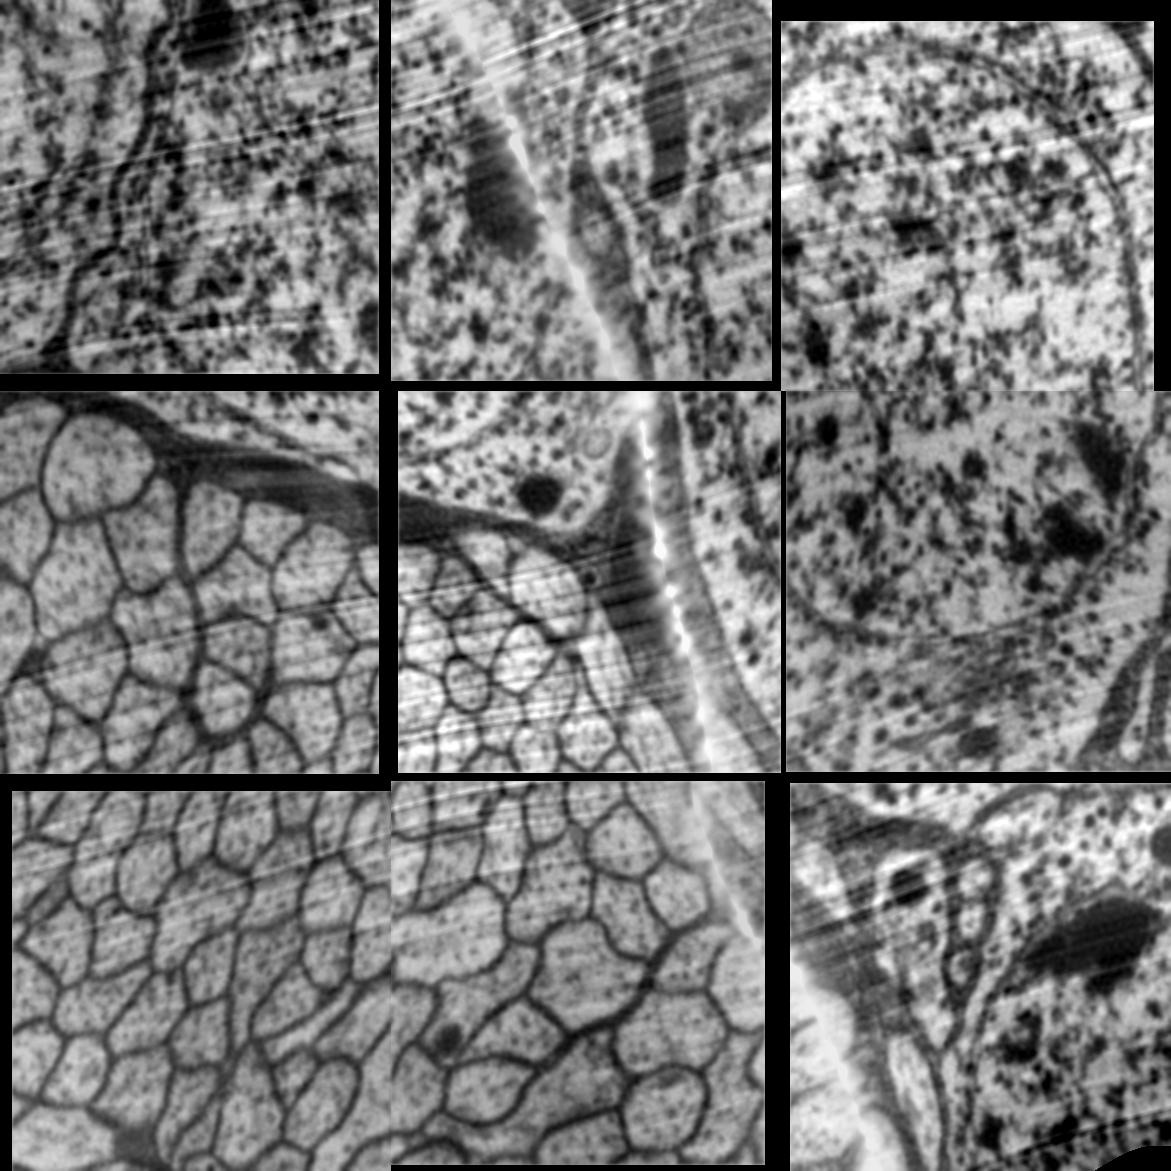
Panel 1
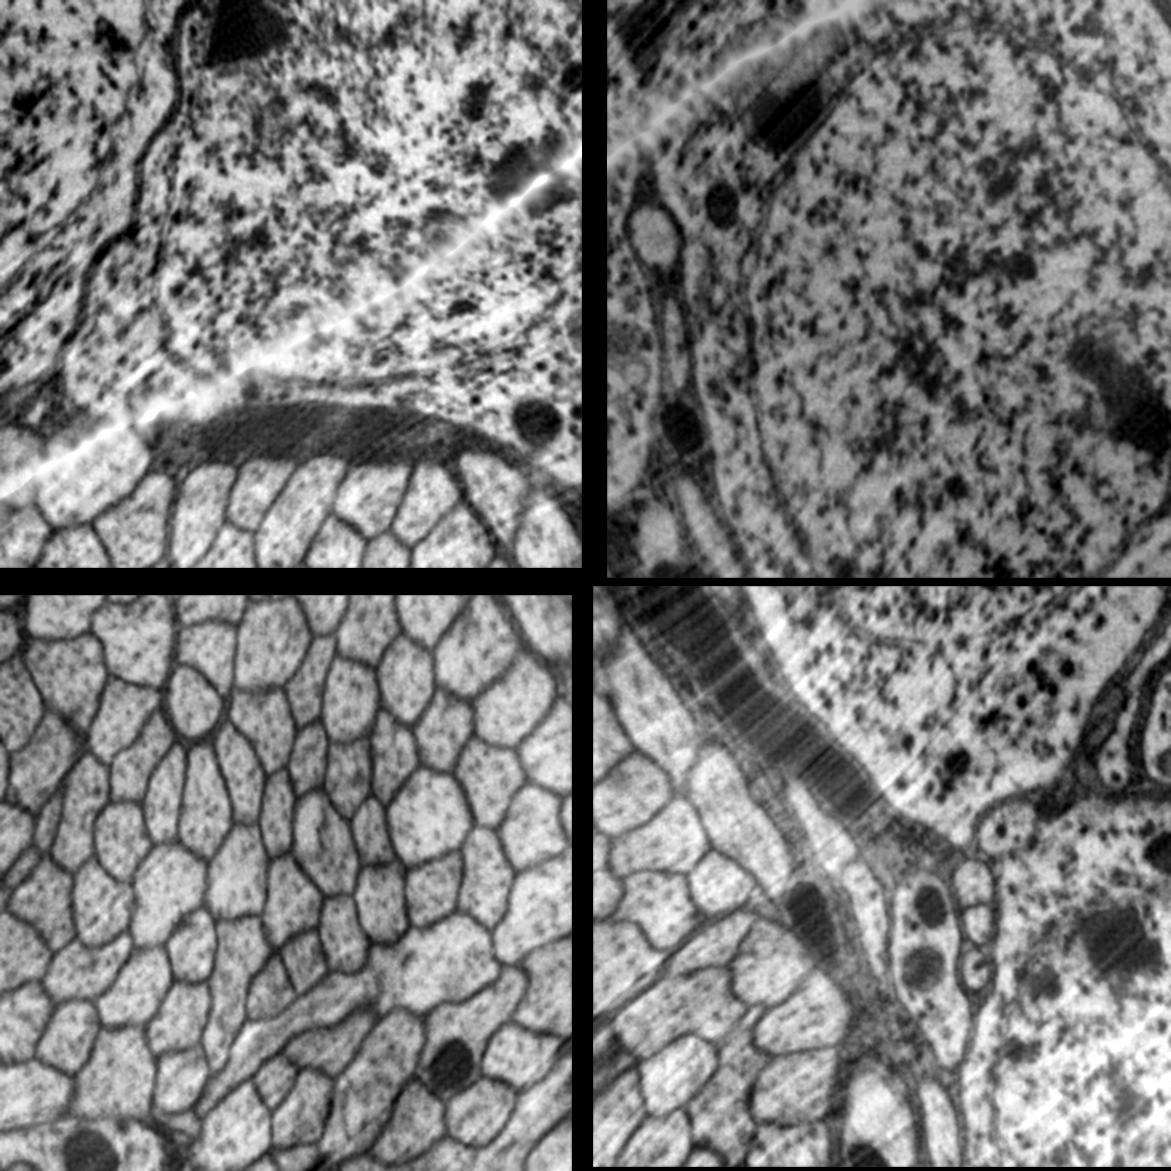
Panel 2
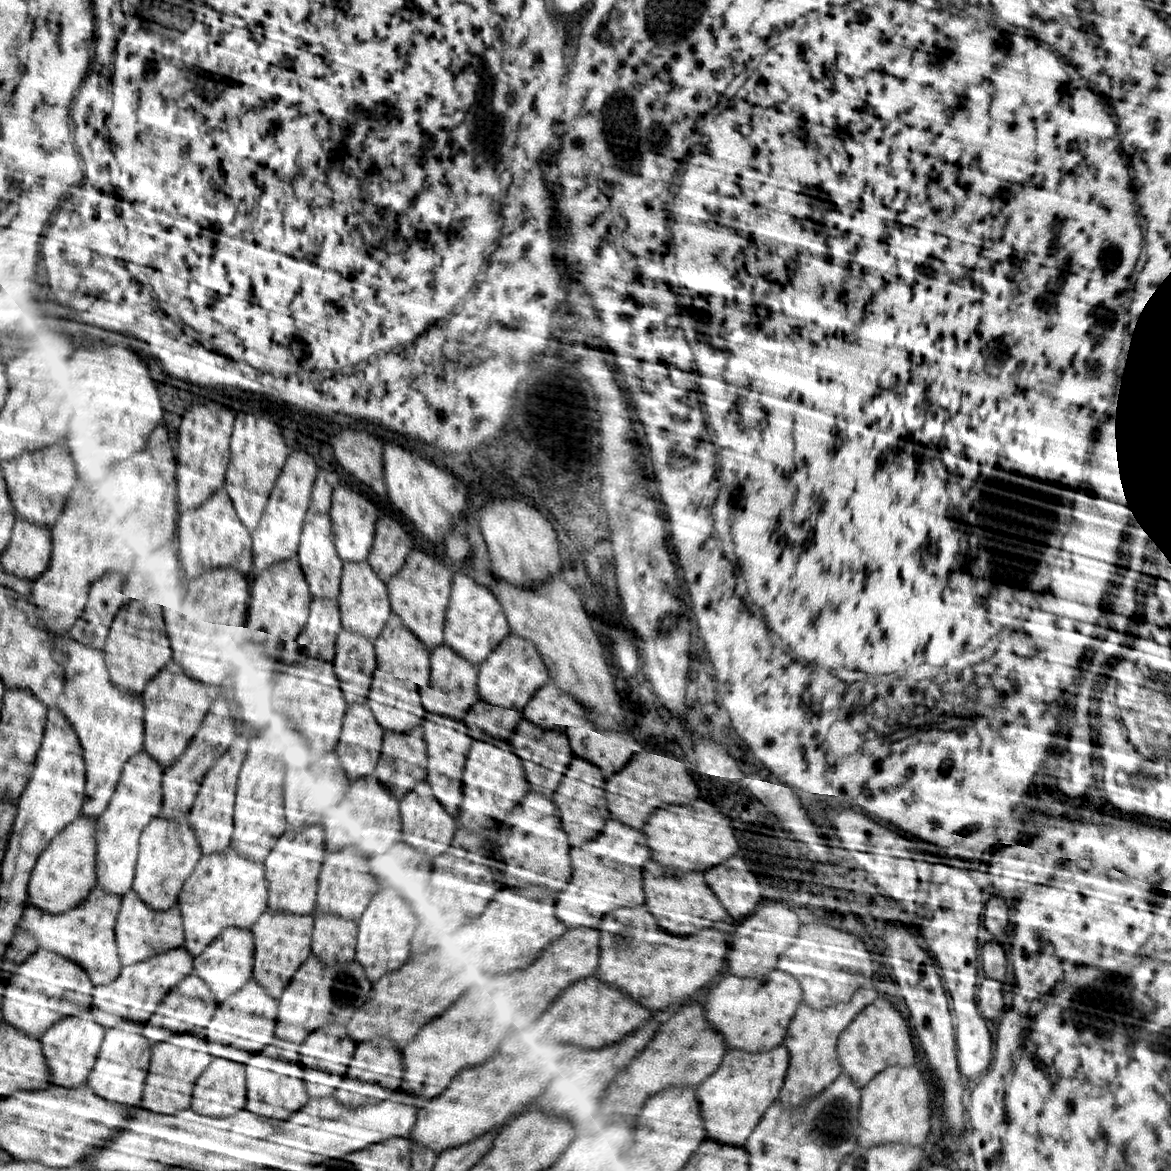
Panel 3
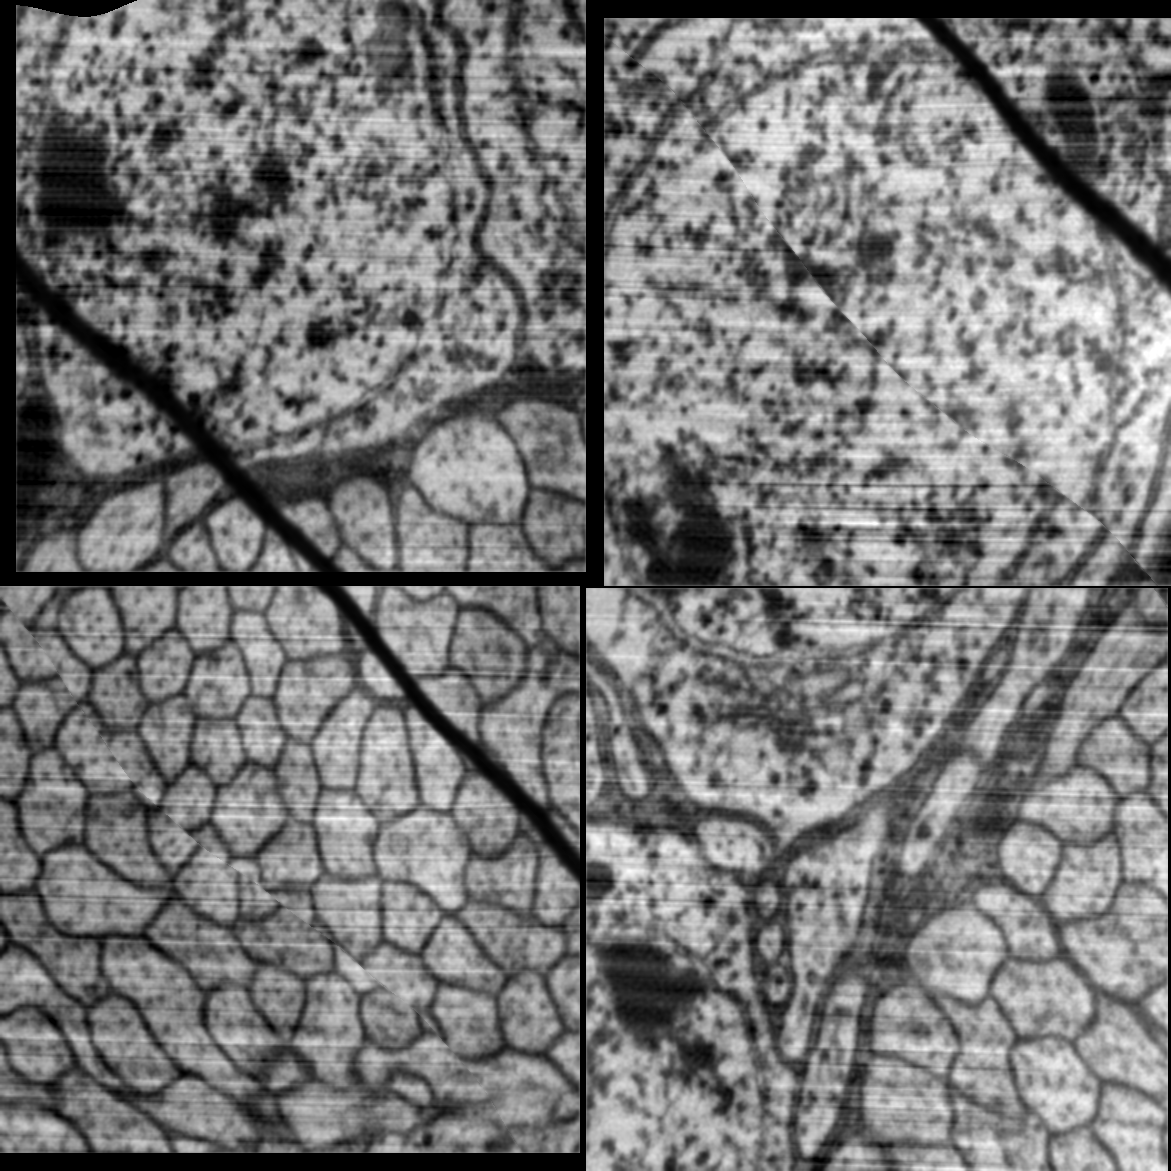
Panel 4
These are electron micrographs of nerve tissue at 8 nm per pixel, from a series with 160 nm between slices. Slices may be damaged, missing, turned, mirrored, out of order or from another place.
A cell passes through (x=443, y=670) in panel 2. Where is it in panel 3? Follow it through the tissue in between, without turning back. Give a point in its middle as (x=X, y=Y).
(x=476, y=620)

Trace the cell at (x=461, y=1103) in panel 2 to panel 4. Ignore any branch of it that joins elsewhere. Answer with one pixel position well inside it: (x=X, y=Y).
(x=35, y=1050)

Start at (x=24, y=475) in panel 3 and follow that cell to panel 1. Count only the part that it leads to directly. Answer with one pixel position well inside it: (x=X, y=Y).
(x=22, y=531)

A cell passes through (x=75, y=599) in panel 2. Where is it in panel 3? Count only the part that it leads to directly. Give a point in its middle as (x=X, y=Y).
(x=95, y=535)

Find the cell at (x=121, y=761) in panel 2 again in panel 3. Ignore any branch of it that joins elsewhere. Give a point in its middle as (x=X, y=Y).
(x=181, y=784)

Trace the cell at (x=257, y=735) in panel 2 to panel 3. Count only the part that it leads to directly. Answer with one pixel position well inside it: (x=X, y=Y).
(x=316, y=695)

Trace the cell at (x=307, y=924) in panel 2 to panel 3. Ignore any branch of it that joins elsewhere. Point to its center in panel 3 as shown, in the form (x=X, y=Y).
(x=345, y=886)

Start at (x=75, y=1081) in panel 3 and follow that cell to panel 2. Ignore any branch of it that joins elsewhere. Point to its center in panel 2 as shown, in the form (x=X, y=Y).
(x=15, y=1023)

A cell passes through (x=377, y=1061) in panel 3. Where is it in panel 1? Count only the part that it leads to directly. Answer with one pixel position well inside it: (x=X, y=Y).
(x=325, y=1105)

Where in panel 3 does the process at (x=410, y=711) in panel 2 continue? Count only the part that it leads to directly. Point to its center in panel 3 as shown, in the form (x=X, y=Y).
(x=404, y=664)

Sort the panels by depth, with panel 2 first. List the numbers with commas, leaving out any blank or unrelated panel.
2, 1, 4, 3

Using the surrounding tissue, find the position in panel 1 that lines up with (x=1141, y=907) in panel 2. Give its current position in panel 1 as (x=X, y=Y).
(x=1141, y=888)

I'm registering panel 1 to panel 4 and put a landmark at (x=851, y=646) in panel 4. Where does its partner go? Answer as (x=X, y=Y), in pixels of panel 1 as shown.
(x=889, y=642)

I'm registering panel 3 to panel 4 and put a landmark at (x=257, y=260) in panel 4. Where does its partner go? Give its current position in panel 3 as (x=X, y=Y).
(x=292, y=203)

